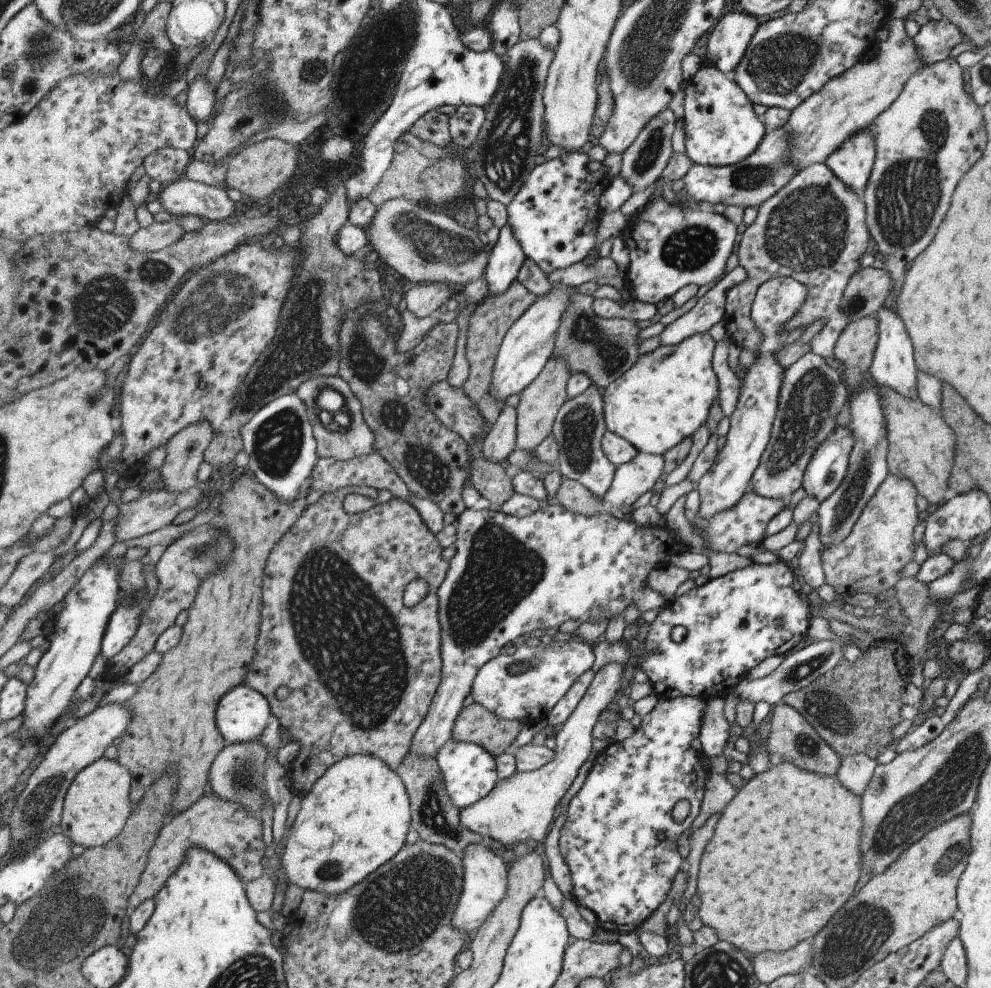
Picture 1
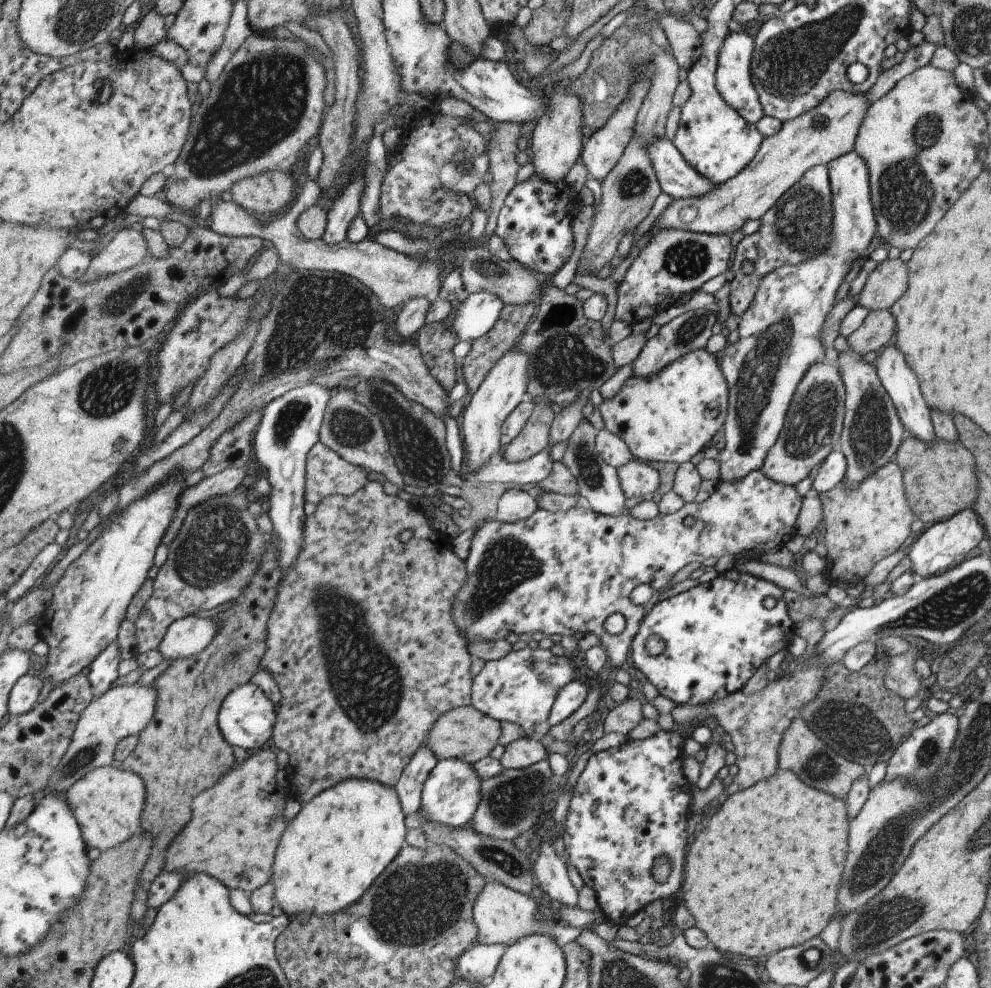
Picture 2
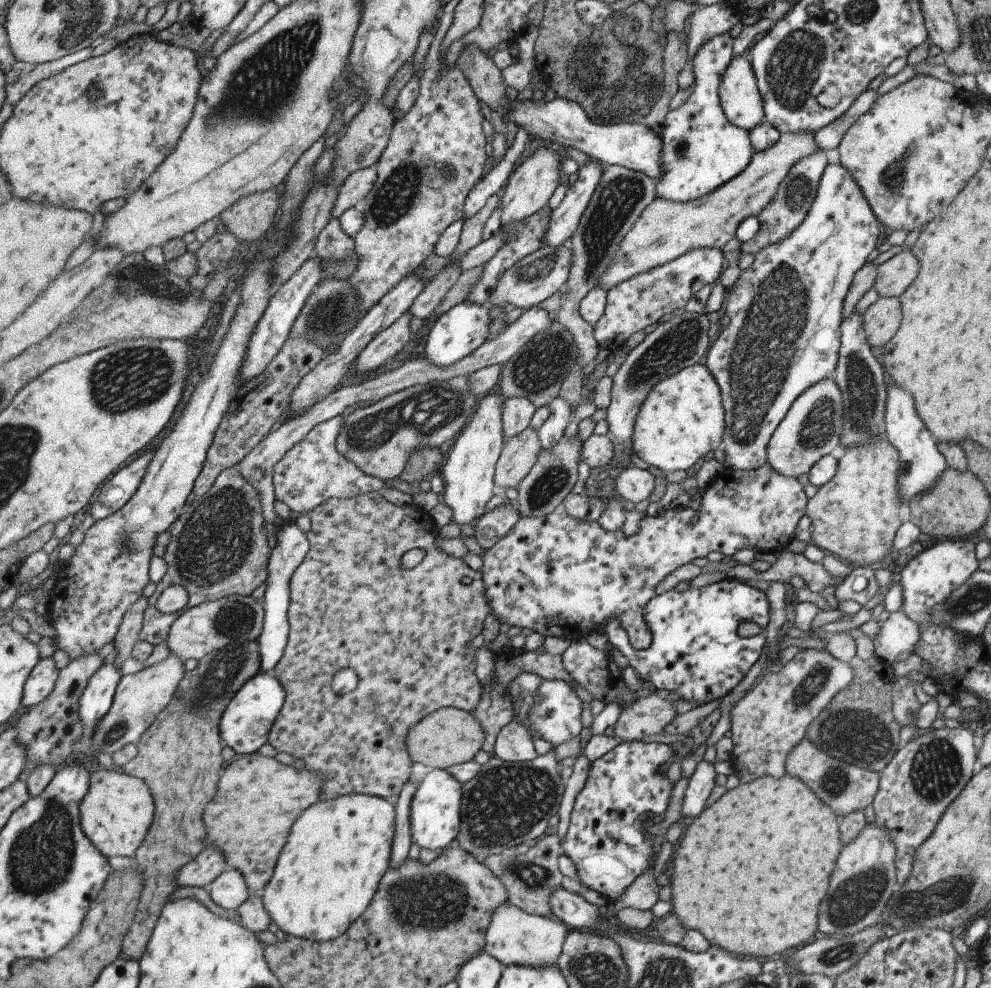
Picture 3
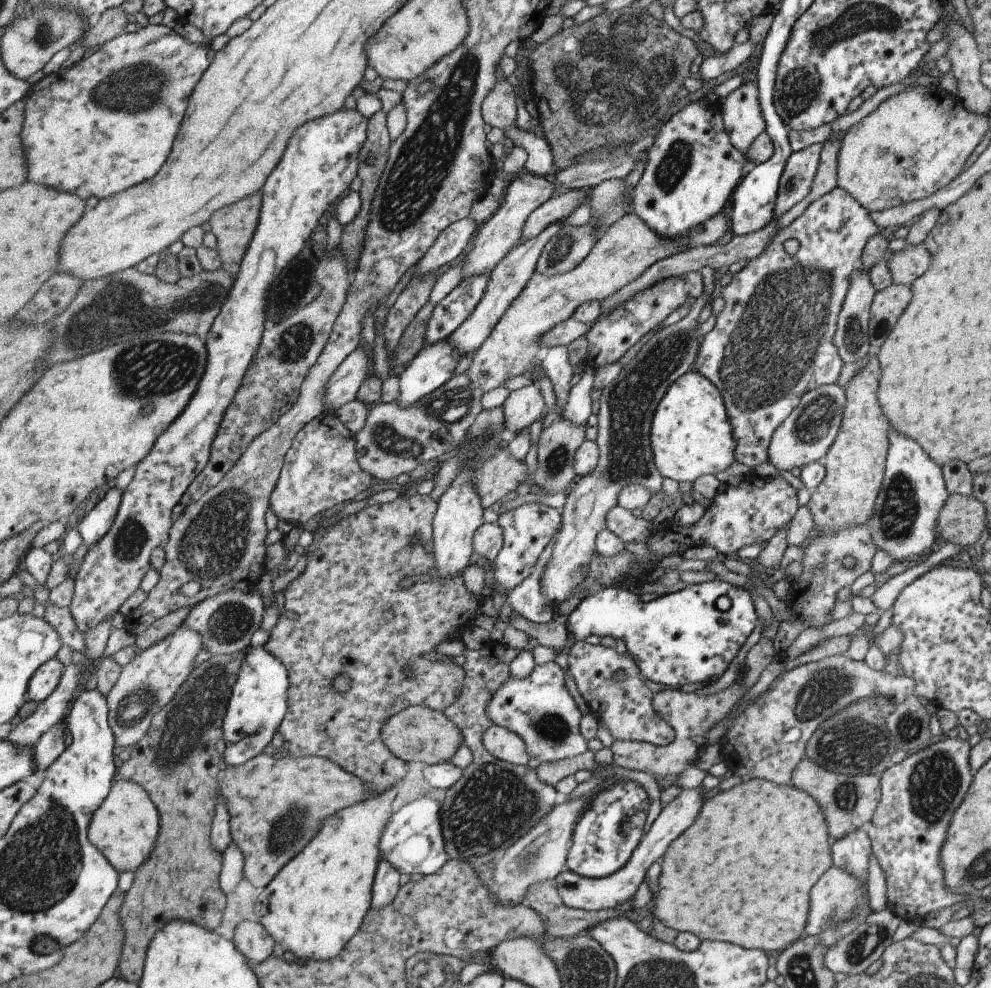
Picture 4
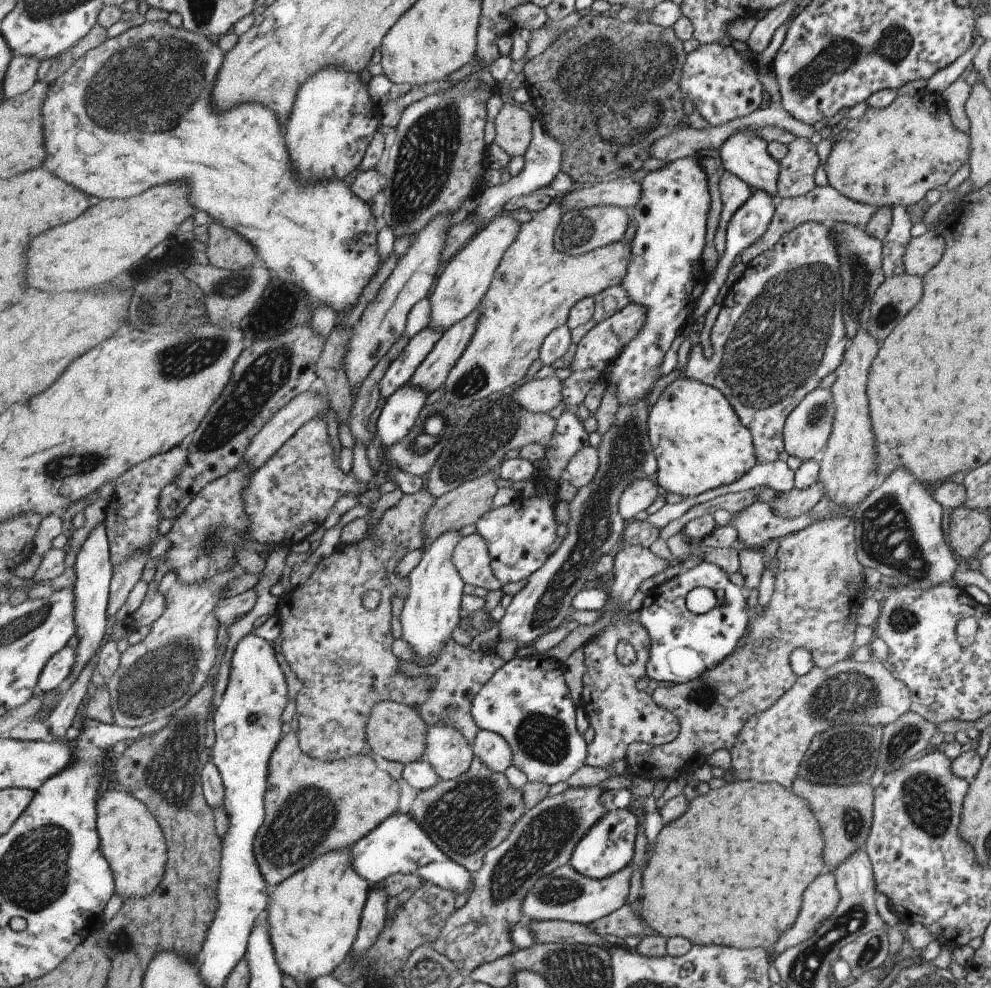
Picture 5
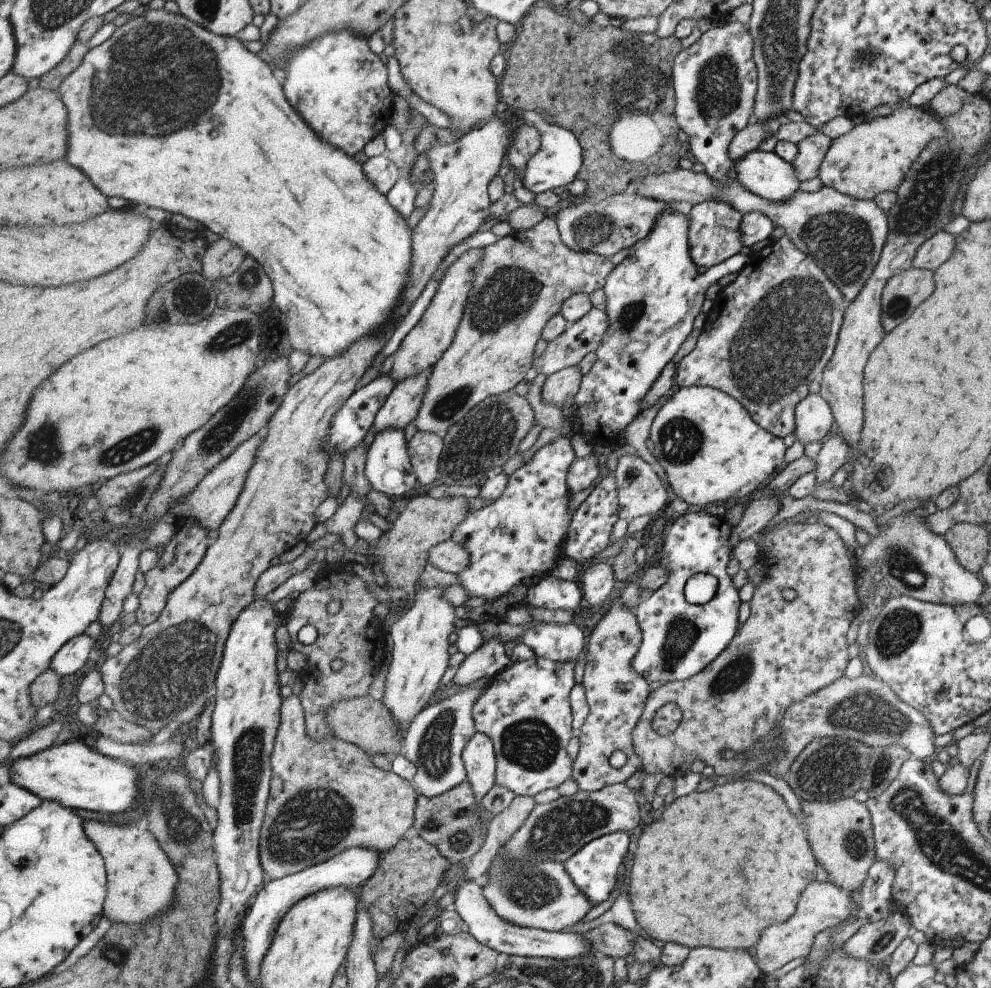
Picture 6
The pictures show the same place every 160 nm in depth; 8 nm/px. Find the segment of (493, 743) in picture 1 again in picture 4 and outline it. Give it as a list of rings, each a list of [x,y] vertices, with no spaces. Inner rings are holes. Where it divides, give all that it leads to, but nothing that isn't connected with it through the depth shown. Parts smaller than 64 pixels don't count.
[[[415,705],[398,712],[383,727],[383,740],[393,754],[410,764],[438,765],[449,763],[464,744],[464,734],[459,725],[445,711]]]

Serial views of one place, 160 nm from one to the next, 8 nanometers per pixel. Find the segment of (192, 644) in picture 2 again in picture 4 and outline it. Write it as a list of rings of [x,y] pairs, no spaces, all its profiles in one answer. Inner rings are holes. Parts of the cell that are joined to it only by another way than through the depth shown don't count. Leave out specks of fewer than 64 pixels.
[[[233,589],[225,594],[199,601],[188,612],[183,622],[202,635],[204,650],[213,655],[228,655],[241,653],[251,646],[253,637],[261,628],[263,614],[265,614],[265,602],[260,592],[256,589],[251,591]]]

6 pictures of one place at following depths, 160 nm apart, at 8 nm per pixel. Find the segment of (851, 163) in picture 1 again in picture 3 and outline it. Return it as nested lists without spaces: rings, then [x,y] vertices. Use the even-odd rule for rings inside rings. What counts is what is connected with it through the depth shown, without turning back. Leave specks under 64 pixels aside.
[[[827,163],[821,175],[815,198],[805,218],[782,241],[766,246],[753,255],[752,264],[741,271],[741,275],[737,278],[731,294],[729,294],[729,298],[724,300],[721,309],[721,313],[729,317],[729,324],[727,324],[727,327],[720,328],[715,342],[707,349],[702,360],[719,387],[722,407],[724,408],[723,446],[725,447],[723,451],[723,465],[725,468],[733,469],[734,471],[737,469],[751,470],[758,469],[761,465],[767,464],[766,444],[779,422],[783,420],[789,406],[793,404],[793,401],[799,394],[806,388],[809,388],[809,385],[813,385],[814,382],[833,375],[838,357],[837,351],[840,341],[839,325],[842,320],[842,304],[845,293],[851,284],[855,272],[865,262],[869,261],[875,253],[877,245],[882,240],[882,231],[882,227],[871,212],[862,190],[856,184],[851,173],[848,173],[848,170],[845,170],[839,163]]]

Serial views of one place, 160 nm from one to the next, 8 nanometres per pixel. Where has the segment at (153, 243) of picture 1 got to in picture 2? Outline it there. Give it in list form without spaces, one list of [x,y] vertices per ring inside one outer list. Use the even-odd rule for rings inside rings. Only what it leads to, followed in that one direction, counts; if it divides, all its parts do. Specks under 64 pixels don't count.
[[[119,229],[113,240],[94,257],[89,270],[79,280],[84,283],[107,273],[133,268],[149,254],[148,240],[143,230]]]

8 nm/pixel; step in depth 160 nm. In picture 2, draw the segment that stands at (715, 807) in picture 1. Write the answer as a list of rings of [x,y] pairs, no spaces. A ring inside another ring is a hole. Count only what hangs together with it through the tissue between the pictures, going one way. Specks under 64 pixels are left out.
[[[812,619],[793,624],[794,634],[797,637],[804,637],[806,641],[804,653],[797,660],[793,659],[787,674],[767,682],[763,690],[752,695],[744,695],[741,691],[735,691],[719,700],[705,704],[695,704],[695,706],[676,704],[673,708],[672,715],[677,724],[691,723],[695,728],[701,726],[701,721],[712,717],[728,735],[734,748],[734,762],[738,766],[738,772],[733,777],[731,784],[723,788],[725,794],[733,794],[735,784],[737,784],[737,790],[745,790],[745,788],[753,786],[753,782],[762,781],[779,771],[777,753],[782,732],[786,730],[795,716],[798,716],[802,706],[815,697],[814,694],[823,680],[821,673],[826,667],[819,667],[818,661],[814,660],[816,644],[825,634],[821,632],[821,622]]]

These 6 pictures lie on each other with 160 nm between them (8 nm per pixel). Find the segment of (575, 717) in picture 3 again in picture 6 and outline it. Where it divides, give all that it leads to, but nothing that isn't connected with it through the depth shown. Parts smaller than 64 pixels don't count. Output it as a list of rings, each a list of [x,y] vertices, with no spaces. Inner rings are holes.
[[[539,656],[513,661],[490,681],[473,705],[473,716],[476,729],[493,739],[498,754],[497,785],[506,786],[515,795],[535,796],[572,778],[575,760],[569,756],[569,742],[577,732],[573,729],[569,696],[575,684],[575,661],[554,661]]]

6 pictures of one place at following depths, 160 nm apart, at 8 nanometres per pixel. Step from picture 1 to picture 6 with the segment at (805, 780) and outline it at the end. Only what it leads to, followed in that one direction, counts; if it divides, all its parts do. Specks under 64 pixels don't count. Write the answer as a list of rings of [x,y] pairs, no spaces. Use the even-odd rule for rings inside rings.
[[[751,779],[677,798],[659,822],[639,833],[639,850],[635,860],[633,854],[630,856],[628,864],[630,899],[642,930],[665,944],[673,940],[683,942],[687,948],[711,946],[750,952],[761,930],[791,916],[799,894],[814,880],[818,868],[799,820],[787,810],[781,796],[767,784]]]

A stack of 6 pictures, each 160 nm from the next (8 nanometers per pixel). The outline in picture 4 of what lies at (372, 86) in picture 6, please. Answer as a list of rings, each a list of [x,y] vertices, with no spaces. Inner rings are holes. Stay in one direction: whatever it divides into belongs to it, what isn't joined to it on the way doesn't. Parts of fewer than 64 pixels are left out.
[[[349,101],[348,106],[343,110],[303,126],[291,140],[291,146],[287,148],[287,154],[283,162],[279,164],[279,170],[275,170],[275,174],[271,174],[271,178],[267,180],[267,186],[263,188],[265,202],[263,202],[263,218],[260,220],[259,229],[254,234],[254,240],[242,262],[241,270],[236,273],[233,288],[223,303],[212,329],[205,337],[210,356],[201,385],[198,386],[197,393],[194,394],[193,400],[187,405],[182,416],[158,438],[153,452],[149,453],[147,458],[137,466],[132,481],[124,489],[122,503],[112,529],[104,536],[104,539],[90,546],[80,563],[75,577],[75,594],[69,609],[77,629],[83,636],[87,637],[89,631],[119,612],[125,600],[131,598],[131,594],[139,590],[143,578],[151,570],[152,550],[170,541],[170,530],[175,522],[173,510],[182,502],[183,495],[195,478],[209,464],[219,427],[233,404],[236,394],[245,385],[243,379],[261,348],[263,333],[269,325],[277,324],[283,318],[297,314],[299,310],[315,302],[322,293],[322,286],[316,275],[320,265],[317,262],[319,254],[315,252],[315,246],[309,243],[329,206],[339,196],[343,196],[343,192],[350,190],[351,182],[359,177],[358,170],[361,161],[359,154],[363,150],[365,140],[367,140],[367,118],[363,118],[354,108],[353,102]]]

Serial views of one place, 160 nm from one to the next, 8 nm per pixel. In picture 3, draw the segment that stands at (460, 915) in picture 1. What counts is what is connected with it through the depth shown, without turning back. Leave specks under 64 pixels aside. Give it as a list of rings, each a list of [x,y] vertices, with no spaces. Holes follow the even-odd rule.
[[[507,902],[494,910],[490,928],[486,932],[485,949],[506,967],[511,965],[557,965],[571,928],[553,914],[536,915]]]

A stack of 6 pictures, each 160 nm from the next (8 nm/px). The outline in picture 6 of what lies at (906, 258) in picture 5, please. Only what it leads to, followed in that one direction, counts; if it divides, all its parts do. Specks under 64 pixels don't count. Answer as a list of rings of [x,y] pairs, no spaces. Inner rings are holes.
[[[937,231],[925,239],[915,251],[912,266],[916,269],[935,270],[943,264],[955,246],[954,236],[945,231]]]

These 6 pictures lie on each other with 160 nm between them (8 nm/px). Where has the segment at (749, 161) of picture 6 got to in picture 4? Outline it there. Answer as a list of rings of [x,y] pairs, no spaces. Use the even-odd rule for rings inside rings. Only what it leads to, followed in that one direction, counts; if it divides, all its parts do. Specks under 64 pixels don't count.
[[[756,80],[741,83],[724,98],[719,110],[730,141],[743,154],[744,166],[748,166],[749,148],[764,131],[764,116],[759,106]]]

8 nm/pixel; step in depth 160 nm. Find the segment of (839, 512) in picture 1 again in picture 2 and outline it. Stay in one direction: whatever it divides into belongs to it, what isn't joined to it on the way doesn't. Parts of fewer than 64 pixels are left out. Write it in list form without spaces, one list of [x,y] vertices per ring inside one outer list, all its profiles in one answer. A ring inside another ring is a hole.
[[[839,335],[834,341],[838,357],[835,362],[840,368],[840,377],[844,388],[844,415],[838,441],[841,454],[846,460],[846,469],[842,485],[852,491],[860,482],[879,470],[884,464],[893,460],[899,443],[903,440],[904,426],[897,416],[891,399],[877,378],[874,366],[859,360],[859,355],[848,348],[844,337]]]

